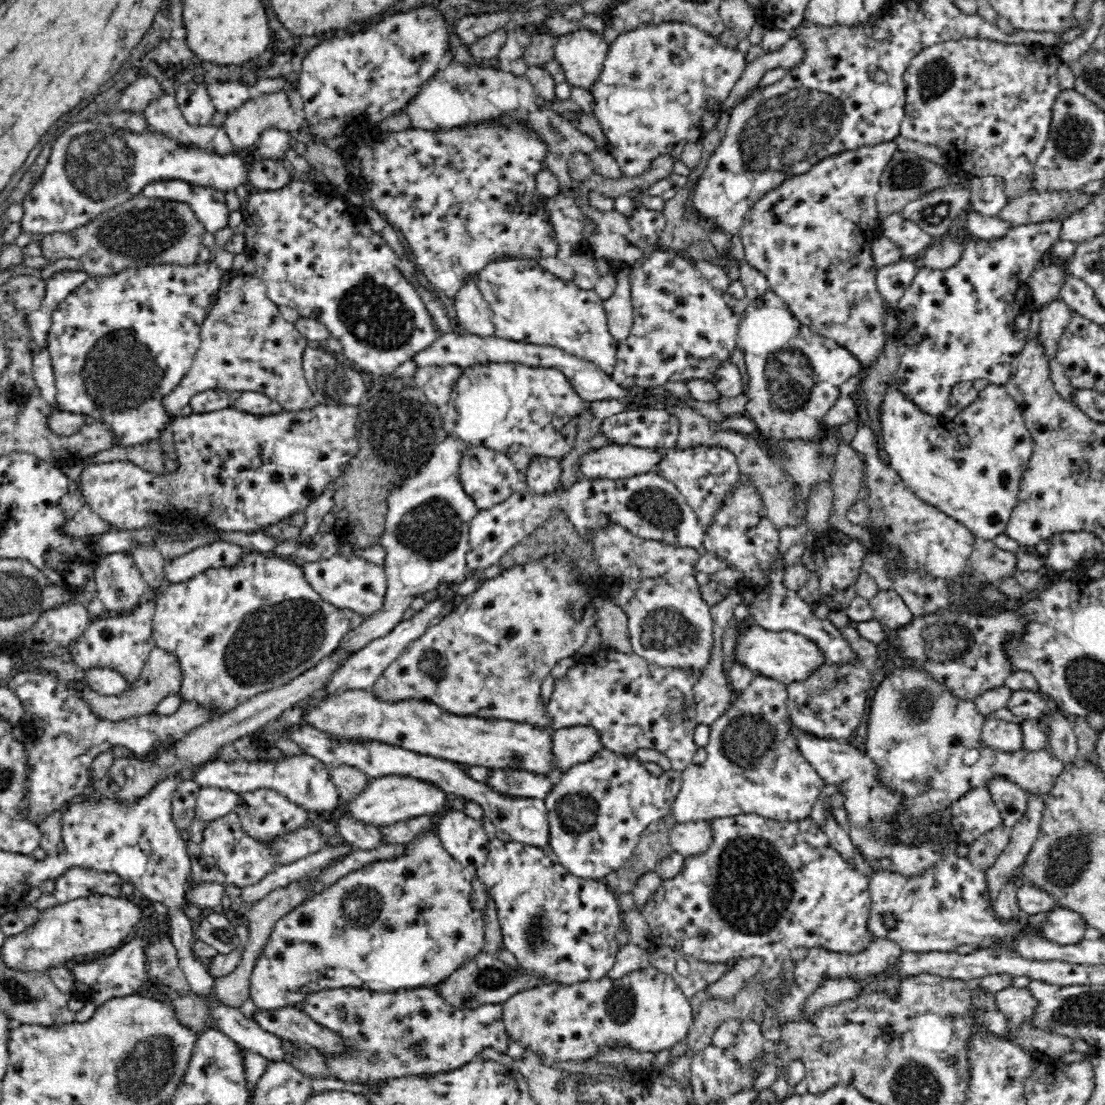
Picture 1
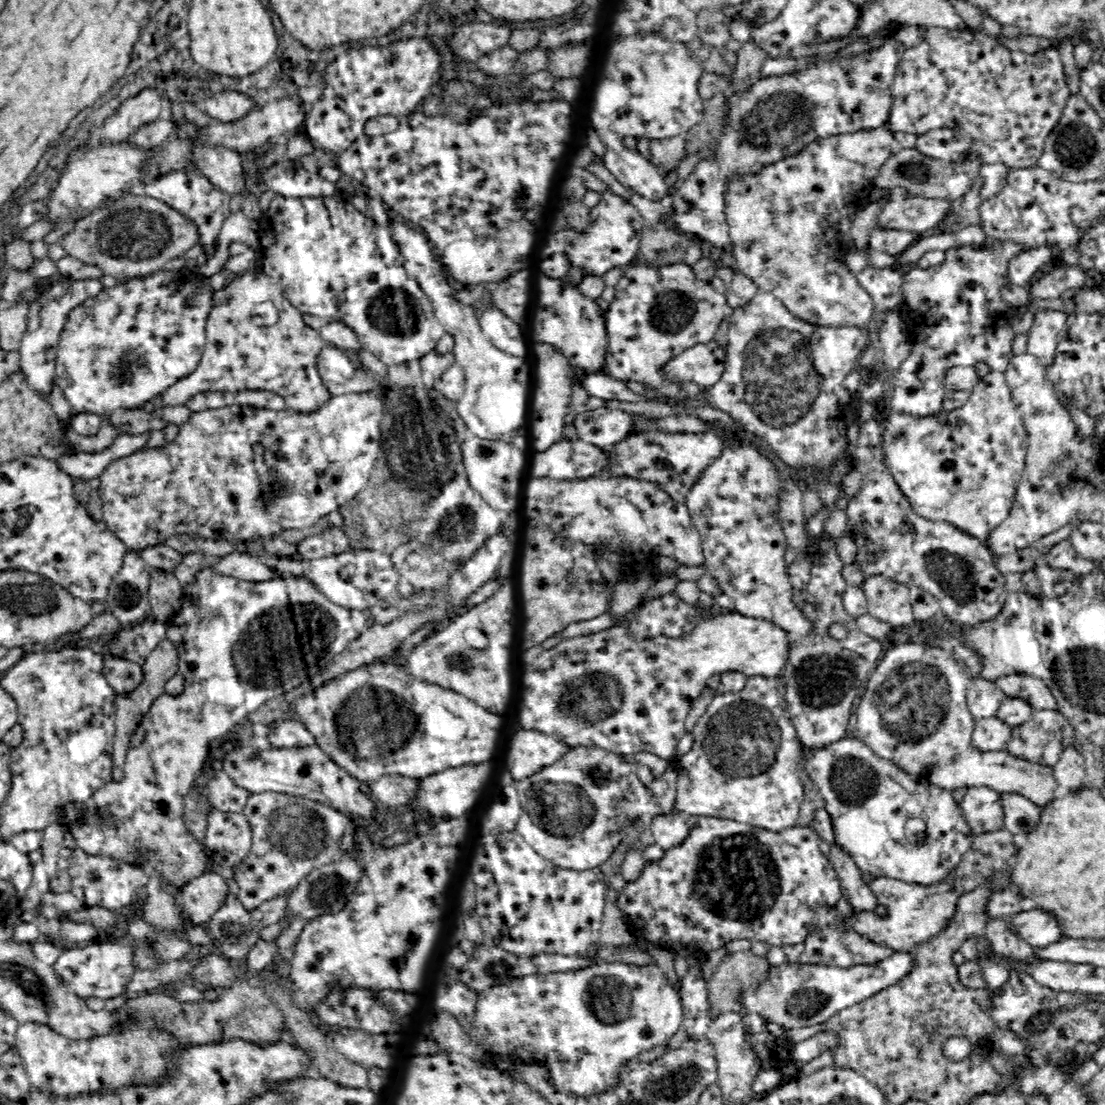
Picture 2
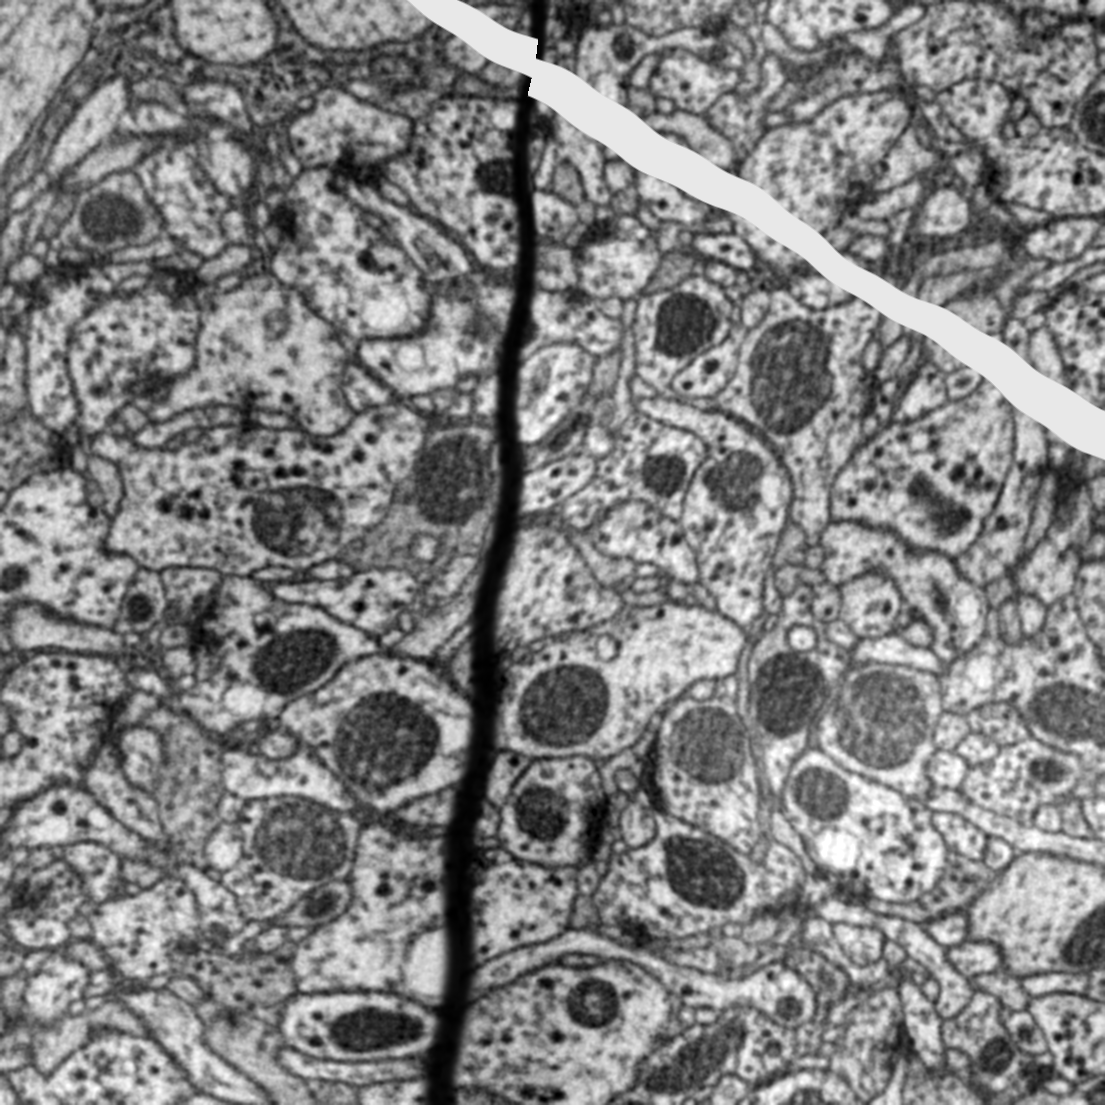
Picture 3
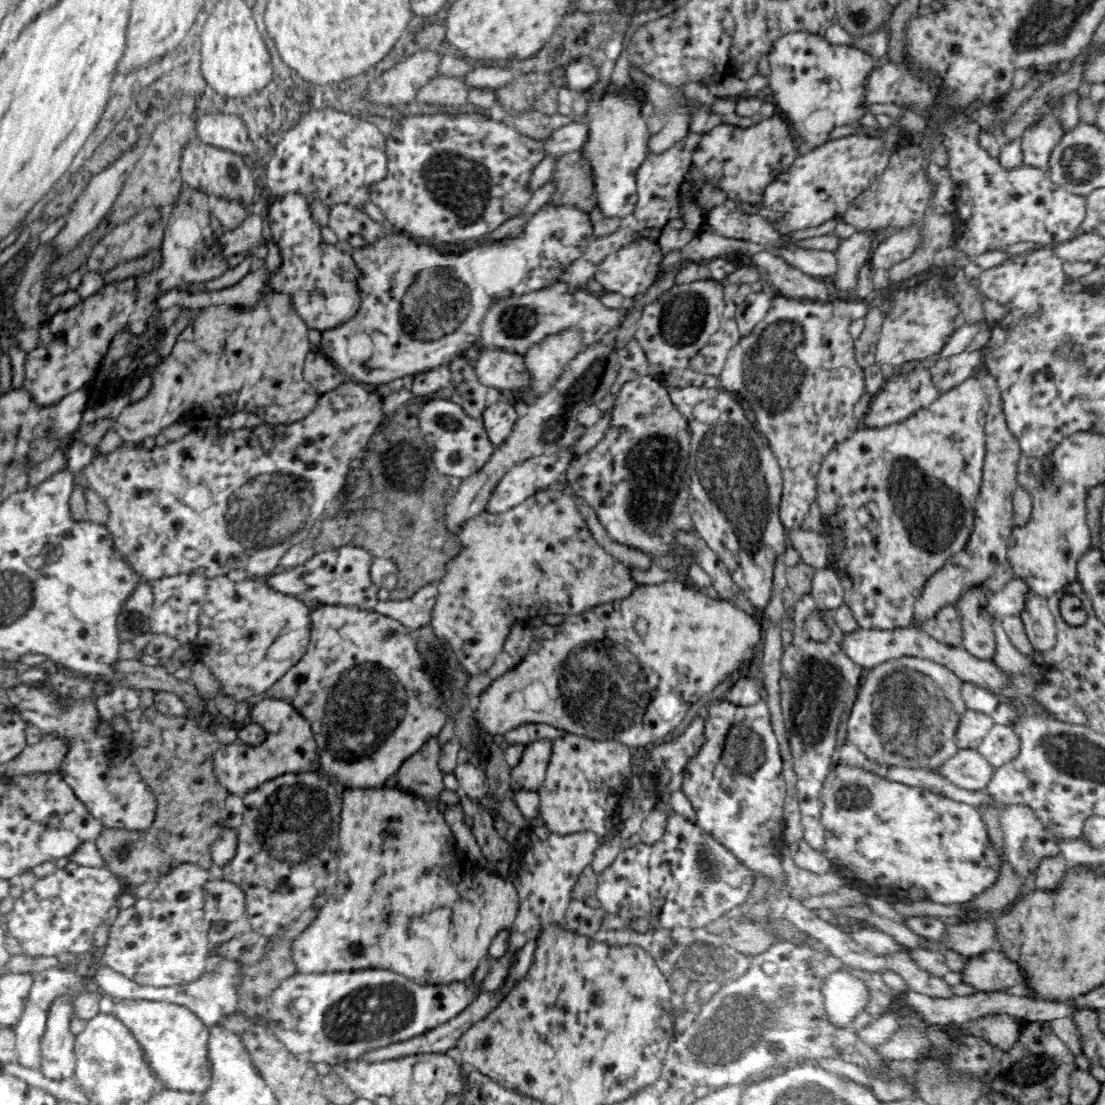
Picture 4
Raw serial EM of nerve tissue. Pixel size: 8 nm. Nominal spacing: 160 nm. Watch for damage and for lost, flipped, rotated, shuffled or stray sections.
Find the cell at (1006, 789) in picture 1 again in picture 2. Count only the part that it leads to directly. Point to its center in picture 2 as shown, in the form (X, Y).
(1020, 814)

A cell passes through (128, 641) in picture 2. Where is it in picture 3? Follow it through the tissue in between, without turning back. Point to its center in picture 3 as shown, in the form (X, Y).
(143, 606)

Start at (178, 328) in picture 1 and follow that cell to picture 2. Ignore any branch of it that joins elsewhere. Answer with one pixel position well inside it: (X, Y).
(124, 348)

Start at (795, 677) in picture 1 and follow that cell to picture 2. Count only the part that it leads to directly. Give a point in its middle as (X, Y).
(606, 691)

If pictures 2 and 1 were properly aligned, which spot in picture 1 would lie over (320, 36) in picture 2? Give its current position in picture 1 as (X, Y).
(311, 34)

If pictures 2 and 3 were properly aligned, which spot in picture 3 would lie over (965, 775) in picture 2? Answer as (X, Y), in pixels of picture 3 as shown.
(931, 802)

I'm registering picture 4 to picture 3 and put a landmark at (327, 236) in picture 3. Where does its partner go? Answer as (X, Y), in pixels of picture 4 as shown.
(299, 245)

